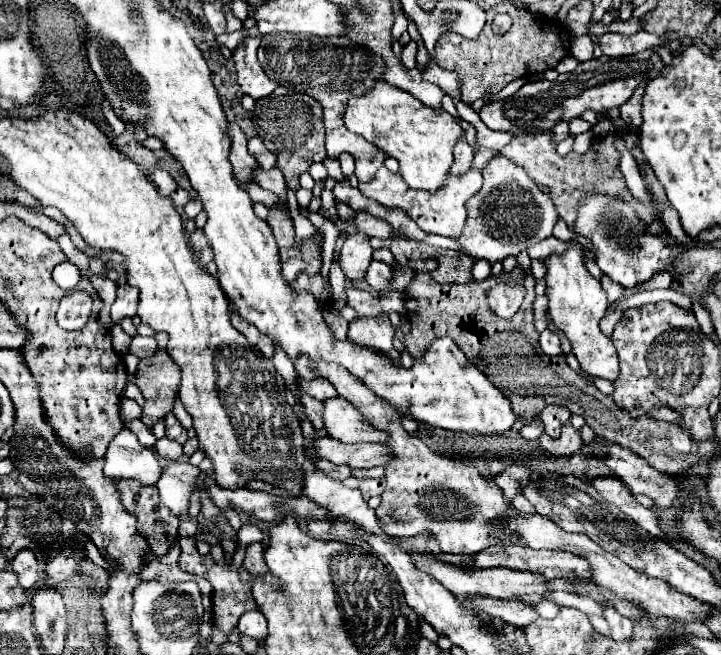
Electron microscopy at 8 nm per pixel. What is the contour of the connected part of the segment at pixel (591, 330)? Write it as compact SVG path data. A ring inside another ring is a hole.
M572 240L572 248L566 250L562 258L548 258L548 274L546 274L546 286L548 286L548 310L550 318L556 324L558 330L562 330L568 340L572 342L572 352L580 362L580 368L598 378L606 378L614 382L618 378L618 356L612 340L602 334L598 322L608 310L608 298L604 288L600 286L598 280L584 268L584 258L582 258L582 246Z

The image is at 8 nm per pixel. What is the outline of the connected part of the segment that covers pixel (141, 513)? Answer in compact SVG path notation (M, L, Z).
M118 480L118 492L122 492L124 508L138 516L138 526L150 536L156 554L154 558L162 556L172 540L176 540L180 520L166 512L156 488L146 488L136 480Z

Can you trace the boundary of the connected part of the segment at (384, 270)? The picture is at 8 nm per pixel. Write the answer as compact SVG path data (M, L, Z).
M374 260L366 272L366 282L374 292L386 292L390 288L392 276L394 276L392 266Z

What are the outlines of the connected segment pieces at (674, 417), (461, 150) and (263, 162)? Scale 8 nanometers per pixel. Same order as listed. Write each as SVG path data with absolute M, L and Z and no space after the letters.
M668 406L658 408L658 410L650 410L646 416L652 418L652 420L662 420L662 422L670 422L670 424L682 424L682 416L676 410L668 408Z
M462 138L456 148L454 148L454 162L450 166L450 174L452 176L462 176L466 174L466 170L470 170L472 166L472 160L474 160L474 152L472 148L468 146L468 142Z
M252 138L252 140L248 142L248 148L250 148L250 154L258 160L258 164L260 164L264 170L270 170L270 168L276 166L276 154L270 152L260 138Z

